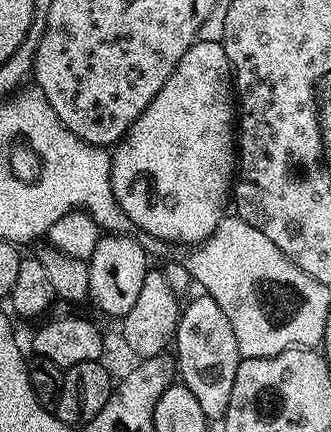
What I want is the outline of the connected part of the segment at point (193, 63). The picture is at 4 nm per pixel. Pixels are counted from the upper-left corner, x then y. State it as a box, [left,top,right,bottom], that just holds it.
[111,39,236,241]

